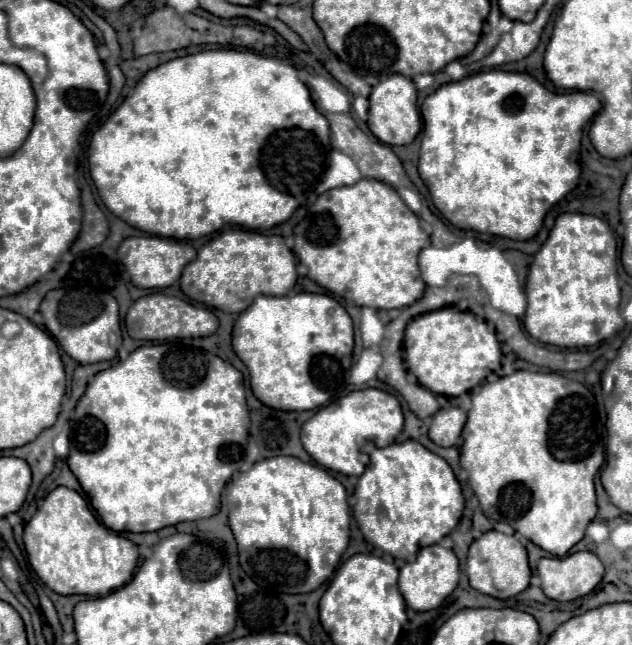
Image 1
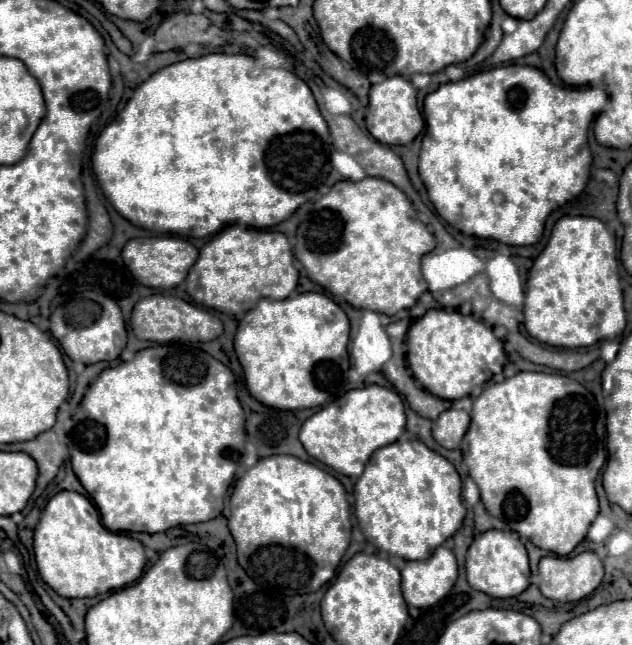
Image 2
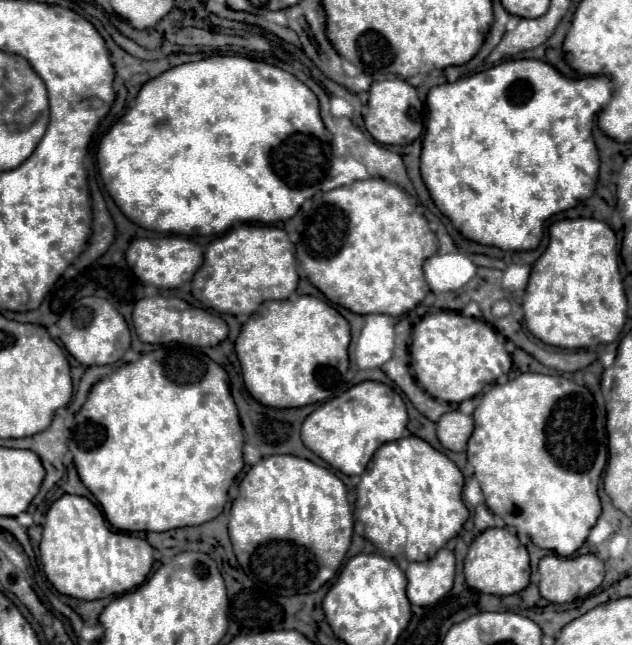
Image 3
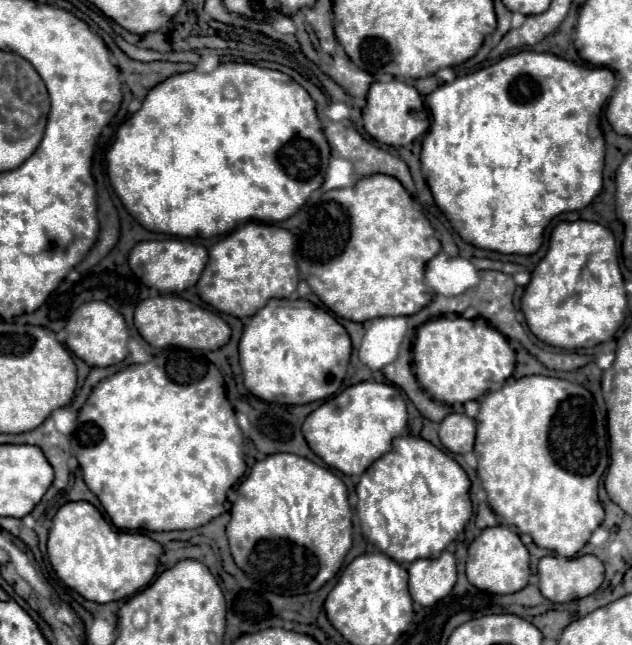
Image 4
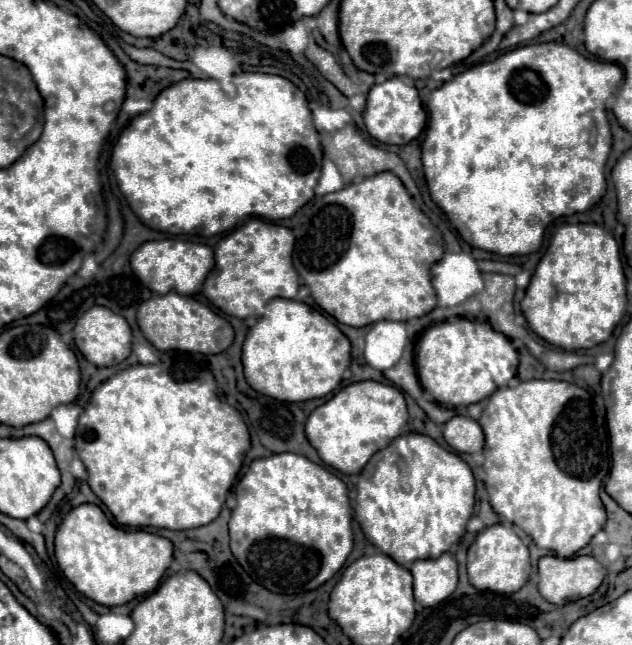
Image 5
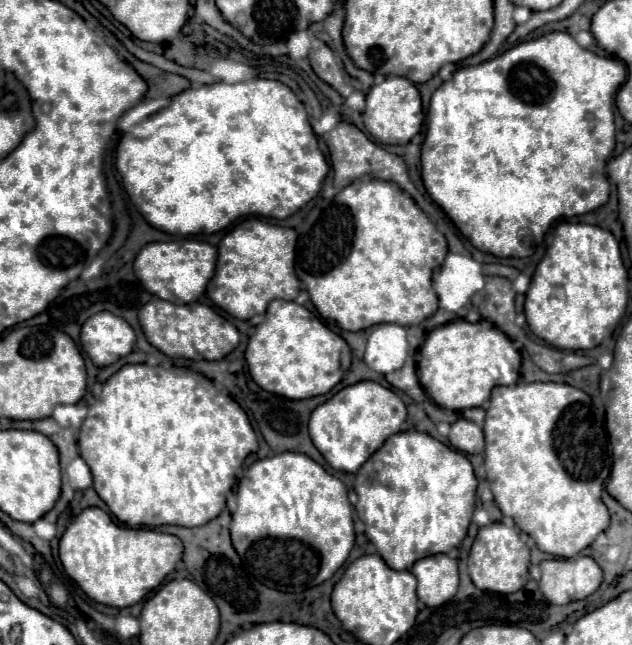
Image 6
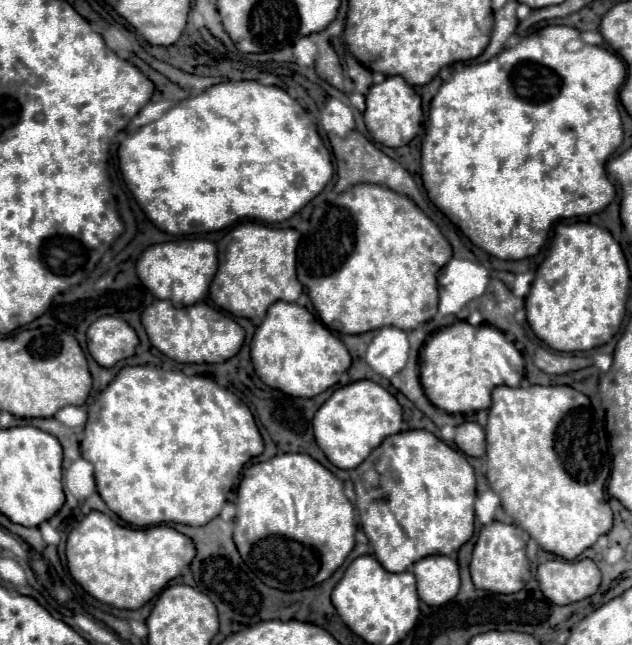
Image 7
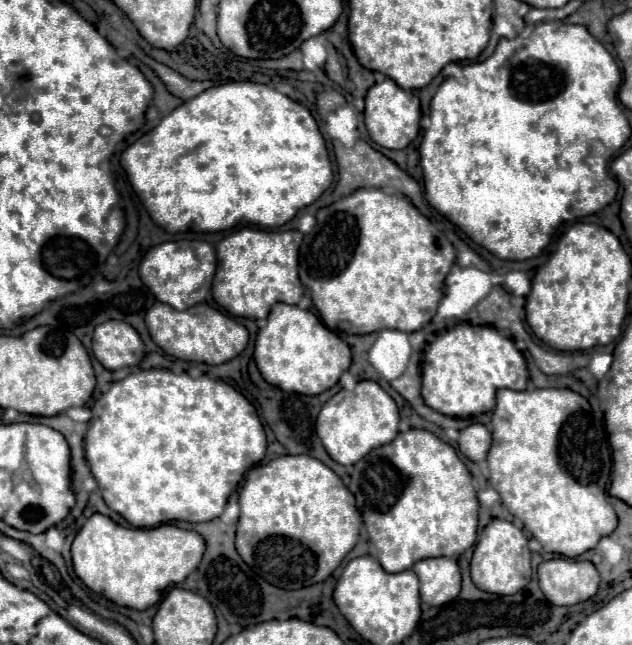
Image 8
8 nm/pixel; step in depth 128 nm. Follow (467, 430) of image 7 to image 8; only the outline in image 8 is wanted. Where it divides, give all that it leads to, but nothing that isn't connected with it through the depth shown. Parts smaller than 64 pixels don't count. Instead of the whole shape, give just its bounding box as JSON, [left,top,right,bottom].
[458,424,492,462]

